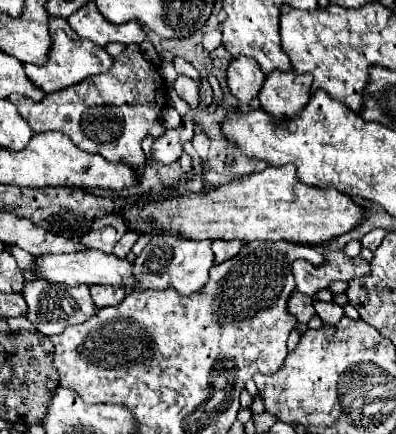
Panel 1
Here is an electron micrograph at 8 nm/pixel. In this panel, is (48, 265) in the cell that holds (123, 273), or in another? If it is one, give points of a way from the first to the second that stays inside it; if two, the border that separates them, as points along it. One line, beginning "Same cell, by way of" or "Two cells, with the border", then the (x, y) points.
Same cell, by way of (121, 270)

